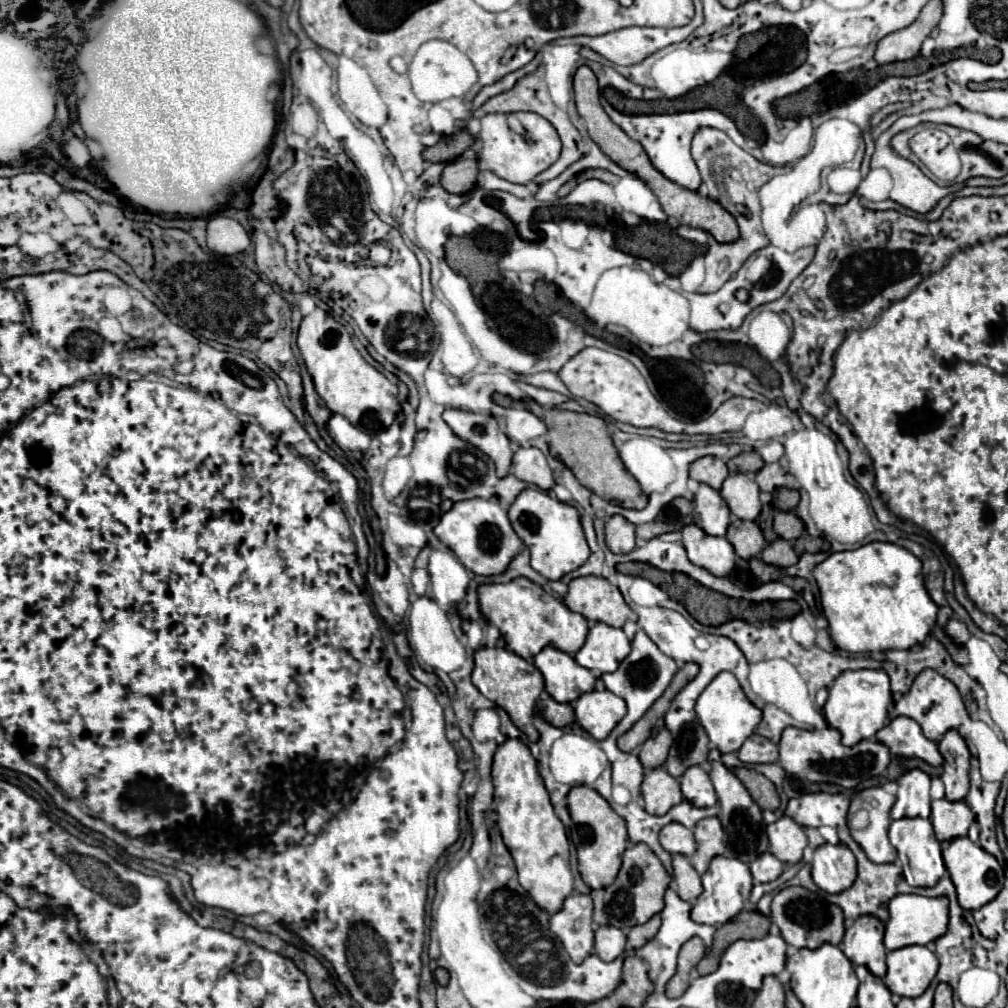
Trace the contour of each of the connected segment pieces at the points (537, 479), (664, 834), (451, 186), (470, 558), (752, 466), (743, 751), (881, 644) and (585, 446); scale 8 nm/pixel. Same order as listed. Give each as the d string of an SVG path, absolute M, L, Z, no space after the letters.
M518 448L512 458L510 474L542 490L552 490L554 486L552 470L546 462L546 456L538 448Z
M670 822L660 830L660 844L670 854L692 856L696 852L696 840L692 830L688 830L678 822Z
M458 160L446 164L440 184L450 194L464 194L476 184L476 176L478 176L476 160Z
M462 500L462 504L454 504L454 508L442 516L440 524L434 528L434 534L458 556L458 560L468 570L480 576L502 574L522 548L522 540L516 536L506 510L492 500Z
M754 450L754 452L742 452L738 454L736 458L728 460L728 470L734 474L734 472L758 472L762 466L764 466L764 460L762 456Z
M752 734L738 750L738 758L744 764L772 764L778 760L778 746L760 734Z
M870 542L850 552L830 554L824 562L814 568L814 578L820 588L820 600L824 616L828 618L828 630L836 648L850 654L856 652L886 652L892 648L908 650L922 644L936 624L936 604L930 600L924 580L922 562L908 552L890 542Z
M528 402L528 408L536 412L544 424L548 426L548 436L550 436L550 454L556 460L562 460L574 476L578 476L580 484L586 484L596 496L602 496L604 500L610 500L612 504L618 504L622 508L636 508L642 510L648 504L648 496L642 496L640 484L626 472L618 450L606 430L606 424L600 416L590 416L590 414L576 414L568 410L544 410L536 402Z

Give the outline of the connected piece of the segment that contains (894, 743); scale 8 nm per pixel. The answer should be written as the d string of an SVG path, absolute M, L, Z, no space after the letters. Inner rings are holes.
M906 716L894 718L888 726L884 726L876 734L876 738L882 744L886 744L890 748L890 752L894 752L894 754L900 754L900 756L906 756L906 758L916 756L916 758L926 760L932 766L940 766L944 762L942 754L938 756L938 744L928 740L922 734L922 728ZM900 742L904 746L900 746Z

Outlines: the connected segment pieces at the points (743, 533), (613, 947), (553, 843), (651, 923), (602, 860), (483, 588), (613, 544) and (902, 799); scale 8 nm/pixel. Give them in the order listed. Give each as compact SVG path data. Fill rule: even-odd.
M734 520L728 528L726 538L730 540L730 544L736 550L736 556L740 556L740 558L760 556L762 548L766 546L760 526L756 522L748 522L748 520Z
M600 926L596 930L596 942L594 942L594 952L606 960L612 962L614 958L618 958L624 952L624 944L626 944L626 936L620 928L616 926Z
M508 738L494 754L492 776L498 826L504 844L514 858L518 882L540 908L554 914L574 890L574 878L569 865L570 841L566 838L564 824L552 810L550 796L546 794L544 780L538 774L538 766L530 754L530 748L518 738Z
M652 916L646 924L640 926L632 926L628 932L628 942L632 948L640 948L642 944L646 944L646 940L650 940L660 928L660 916Z
M574 786L568 792L568 812L572 818L570 840L576 846L578 870L582 874L582 880L590 888L610 886L620 870L622 852L628 846L626 822L610 808L610 804L596 790L586 788L586 786Z
M514 578L506 584L480 584L478 602L482 614L500 630L508 650L516 652L522 658L532 658L546 646L554 646L562 652L576 654L578 648L582 648L582 644L586 642L586 618L568 610L564 602L546 594L542 586L530 582L528 578Z
M614 514L606 522L606 546L614 554L628 554L636 544L634 544L634 530L636 526L630 524L624 516Z
M910 770L898 778L898 794L892 806L892 820L930 816L930 776L922 770Z

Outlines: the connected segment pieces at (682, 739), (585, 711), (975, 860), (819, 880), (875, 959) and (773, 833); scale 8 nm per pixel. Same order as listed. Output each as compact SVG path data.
M698 720L682 724L682 728L672 736L674 736L674 744L666 760L666 770L674 778L680 778L690 766L704 764L708 760L710 742Z
M592 690L576 700L574 712L578 724L592 738L604 740L612 732L612 728L624 718L626 702L608 690Z
M968 836L950 840L942 850L942 858L944 858L946 870L950 872L950 878L956 886L958 904L964 910L982 908L984 904L994 900L1004 886L1004 868L998 864L998 860L992 854L988 854L980 844L972 842Z
M822 844L814 850L812 860L814 884L830 894L850 888L856 880L856 858L844 844Z
M860 916L846 934L838 948L856 966L866 966L874 976L886 974L886 948L884 948L884 924L876 916Z
M782 816L774 824L768 824L766 832L770 838L770 852L778 860L786 864L796 864L802 860L802 852L808 844L808 838L800 824L796 824L788 816Z

